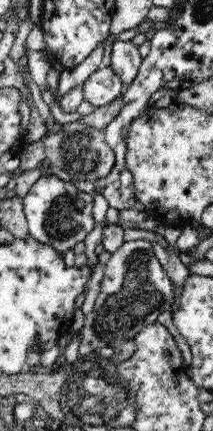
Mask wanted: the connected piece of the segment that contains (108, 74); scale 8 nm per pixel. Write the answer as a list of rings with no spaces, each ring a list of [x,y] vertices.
[[[110,66],[98,68],[83,84],[84,99],[95,107],[104,106],[123,92],[122,80]]]

